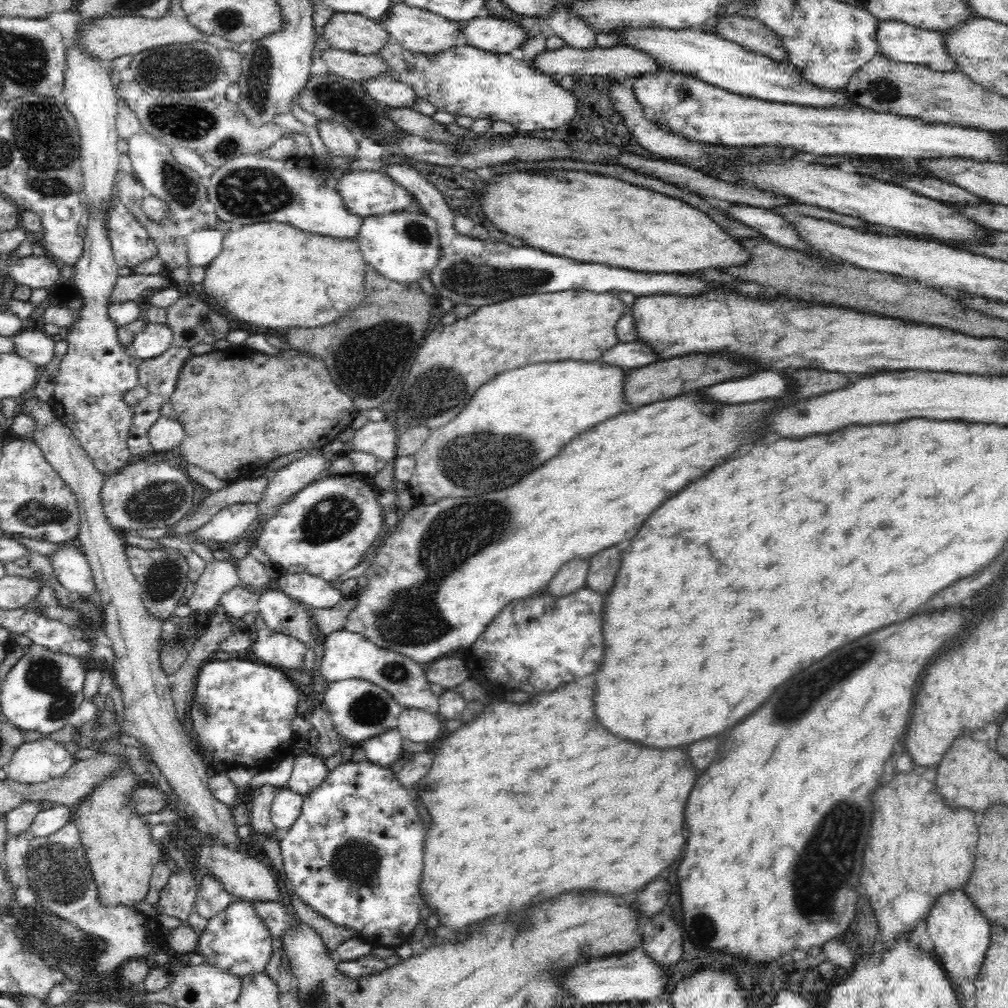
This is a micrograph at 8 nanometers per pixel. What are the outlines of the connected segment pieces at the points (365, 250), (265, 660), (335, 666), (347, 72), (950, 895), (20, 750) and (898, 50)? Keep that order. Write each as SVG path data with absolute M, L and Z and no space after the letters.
M396 211L364 217L357 236L360 252L382 276L394 282L411 285L421 278L430 279L431 270L438 264L441 253L437 222L425 212Z
M258 609L255 613L257 619L251 630L254 637L251 650L258 662L280 670L302 669L306 645L294 637L271 631L260 617Z
M340 629L326 635L324 642L324 655L320 664L320 672L328 682L338 682L338 680L348 679L364 679L370 683L380 686L387 690L403 708L418 708L424 712L439 716L439 702L430 687L425 675L425 666L413 661L407 656L401 655L398 652L389 650L388 648L380 648L370 639L365 638L360 633L350 632L348 629Z
M329 47L324 48L318 54L318 58L319 62L324 62L328 72L358 83L364 82L364 80L368 80L372 76L380 76L380 74L387 72L384 59L380 59L378 55L360 56Z
M962 890L946 892L934 901L934 908L928 914L928 934L934 944L933 952L940 964L944 965L944 972L952 984L959 984L963 980L974 982L979 975L981 965L990 944L990 924L978 912L978 908L964 896Z
M48 738L26 740L14 752L6 772L10 780L35 785L60 778L74 763L62 743Z
M877 20L876 24L877 48L887 59L897 63L920 65L936 72L956 71L958 64L947 52L943 32L924 30L894 20Z

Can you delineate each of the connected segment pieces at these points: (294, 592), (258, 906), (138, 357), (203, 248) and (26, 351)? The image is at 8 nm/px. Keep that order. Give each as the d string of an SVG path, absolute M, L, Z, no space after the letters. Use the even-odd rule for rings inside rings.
M306 573L280 574L277 581L279 590L308 608L329 609L336 606L343 598L341 590Z
M252 901L257 915L265 922L269 928L273 939L280 941L281 962L283 966L288 966L288 959L285 956L285 947L283 946L283 936L285 930L290 925L296 924L298 918L290 906L284 906L281 902L262 902Z
M145 323L140 333L133 337L131 352L137 362L157 358L170 348L174 342L174 333L165 323Z
M199 229L185 237L189 266L207 266L222 250L224 235L219 229Z
M27 330L13 337L16 354L38 367L45 367L55 356L54 340L42 331Z

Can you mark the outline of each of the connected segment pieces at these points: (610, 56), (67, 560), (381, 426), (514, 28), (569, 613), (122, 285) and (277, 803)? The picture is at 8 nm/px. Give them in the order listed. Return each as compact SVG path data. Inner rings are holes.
M564 45L555 51L543 51L536 58L536 66L540 67L540 72L550 76L551 74L570 74L576 78L584 74L592 76L605 76L608 80L636 78L644 72L652 70L661 70L660 65L650 59L646 53L640 53L636 49L624 45L616 45L610 48L583 48L571 47Z
M75 543L49 556L49 559L57 574L57 579L66 590L81 597L98 599L93 572L84 553Z
M388 420L368 421L354 431L352 444L355 451L375 454L379 460L392 460L396 456L398 433L395 425Z
M487 16L460 23L461 42L491 53L508 54L526 41L526 31L516 23Z
M586 586L576 589L565 597L552 597L548 592L540 592L532 597L512 601L487 625L485 631L468 647L465 660L470 674L486 691L491 692L493 700L500 701L505 692L552 692L562 684L580 680L596 668L604 656L604 638L602 638L602 606L604 594Z
M131 274L128 278L119 276L114 288L112 288L108 306L114 303L121 303L126 300L140 297L143 290L160 290L166 288L166 276L162 275L144 275Z
M279 788L270 806L270 821L279 833L288 831L301 814L304 795Z

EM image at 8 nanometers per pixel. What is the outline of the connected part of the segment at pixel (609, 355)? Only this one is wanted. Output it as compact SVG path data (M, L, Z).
M639 341L619 342L604 352L601 360L618 368L641 368L656 363L658 358L648 344Z

